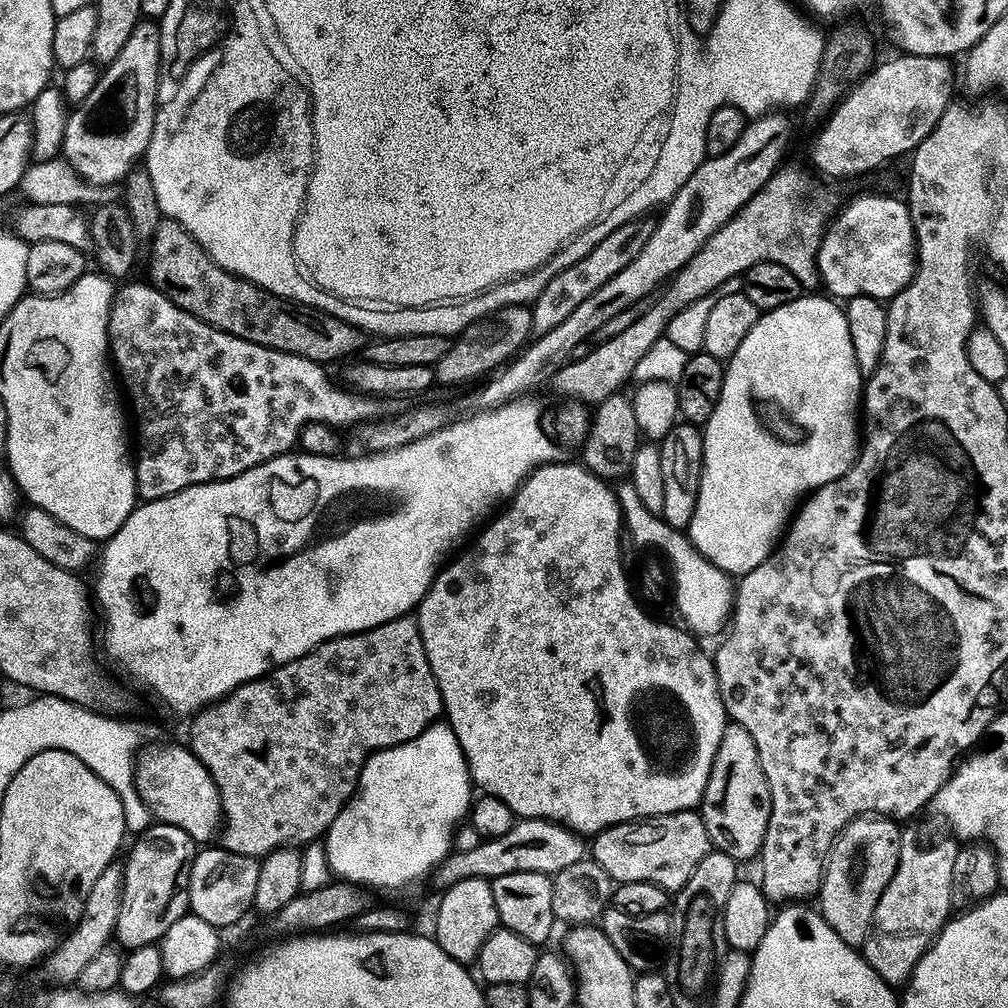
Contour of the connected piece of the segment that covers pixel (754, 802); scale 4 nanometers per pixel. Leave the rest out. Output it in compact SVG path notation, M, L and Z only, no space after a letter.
M735 722L727 725L721 746L716 751L698 811L717 853L725 852L732 860L759 857L770 826L772 799L766 774L762 774L762 762L758 758L754 738L750 738L750 734L746 734L746 730Z

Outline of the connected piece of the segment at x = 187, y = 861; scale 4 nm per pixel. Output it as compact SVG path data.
M152 822L135 839L136 845L129 850L128 858L122 864L124 882L120 889L120 906L116 910L114 933L115 939L120 939L119 943L128 950L163 940L166 930L170 930L170 926L174 926L174 922L178 922L178 918L186 914L188 879L192 862L198 855L196 841L190 838L190 834L186 834L186 830L178 830L178 826Z

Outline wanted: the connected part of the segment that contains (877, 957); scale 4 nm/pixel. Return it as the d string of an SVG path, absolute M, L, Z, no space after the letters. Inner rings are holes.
M905 827L900 833L898 870L894 870L890 886L882 890L882 898L874 910L872 930L862 945L864 961L887 984L900 986L907 981L924 951L953 915L952 875L958 844L955 839L947 839L923 844L912 828Z

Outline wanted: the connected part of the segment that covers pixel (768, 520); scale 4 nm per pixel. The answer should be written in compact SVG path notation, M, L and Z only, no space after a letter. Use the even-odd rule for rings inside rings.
M805 294L786 306L778 306L774 310L765 312L760 315L758 322L754 322L754 326L750 329L750 334L746 334L746 338L742 338L738 350L734 350L734 354L726 362L724 381L722 382L722 394L718 398L718 406L714 406L714 414L710 414L707 424L703 425L702 428L704 434L704 469L702 470L702 478L700 479L700 489L698 490L698 498L696 499L694 518L688 523L686 535L688 539L692 541L692 545L694 545L696 549L700 551L701 554L709 560L709 562L711 562L711 564L718 566L722 571L729 574L743 574L750 570L754 570L754 566L761 564L763 560L765 560L777 547L778 541L781 539L786 525L791 521L801 501L803 501L809 494L815 492L816 489L826 486L826 482L834 482L842 474L846 474L846 470L850 465L852 465L853 460L855 460L858 455L858 409L862 404L862 377L858 370L858 362L854 358L854 346L850 346L850 330L846 330L844 309L835 299L829 298L827 295L812 295L816 294Z

